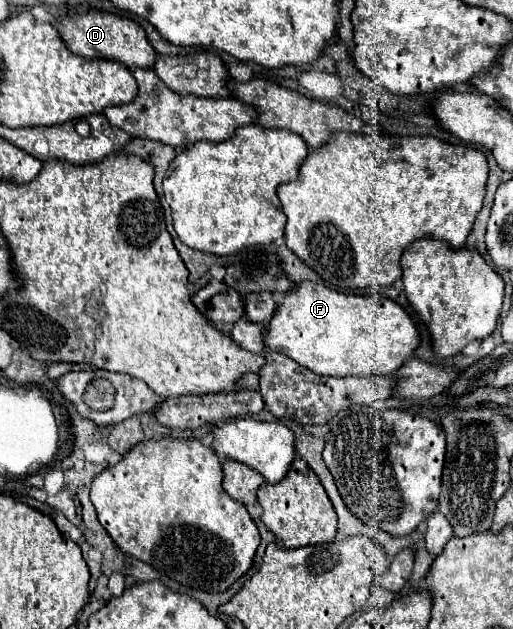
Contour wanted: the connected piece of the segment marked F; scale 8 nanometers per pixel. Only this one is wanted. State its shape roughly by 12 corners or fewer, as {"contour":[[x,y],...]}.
{"contour":[[297,284],[265,346],[321,376],[391,376],[419,348],[393,300]]}

